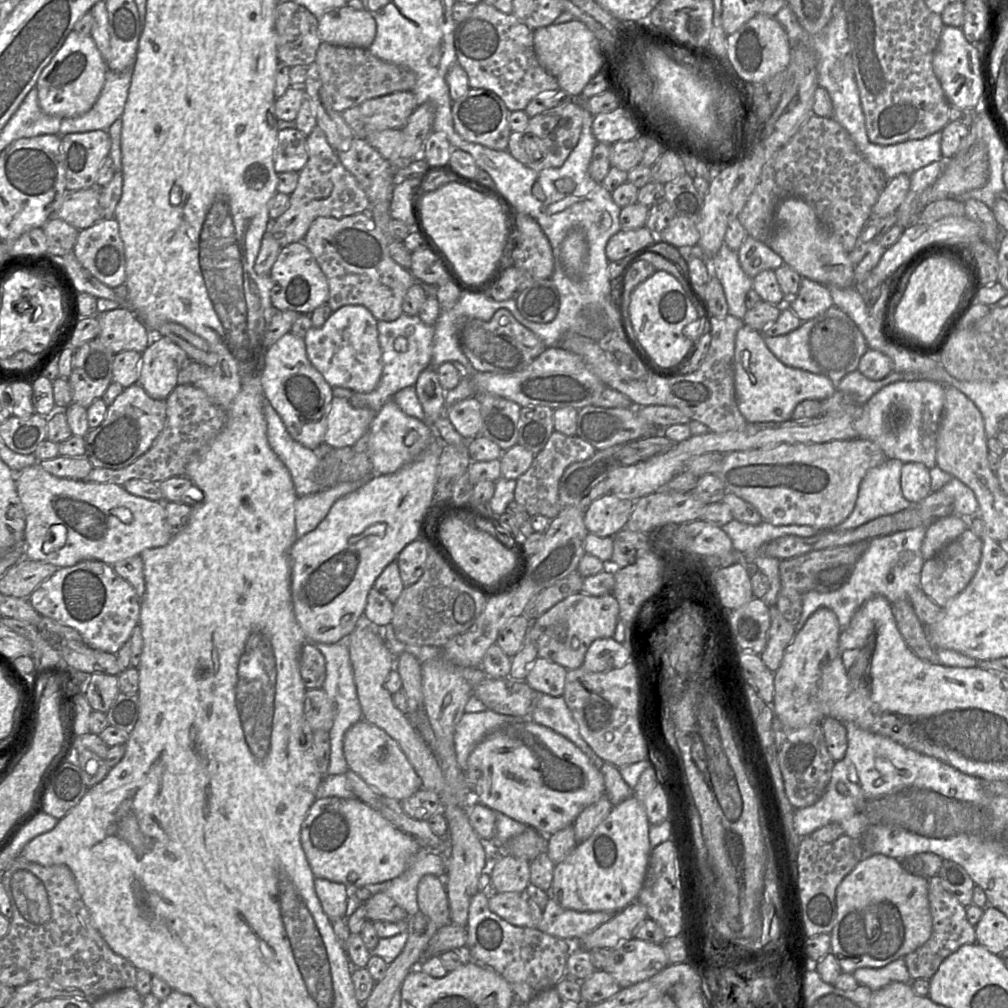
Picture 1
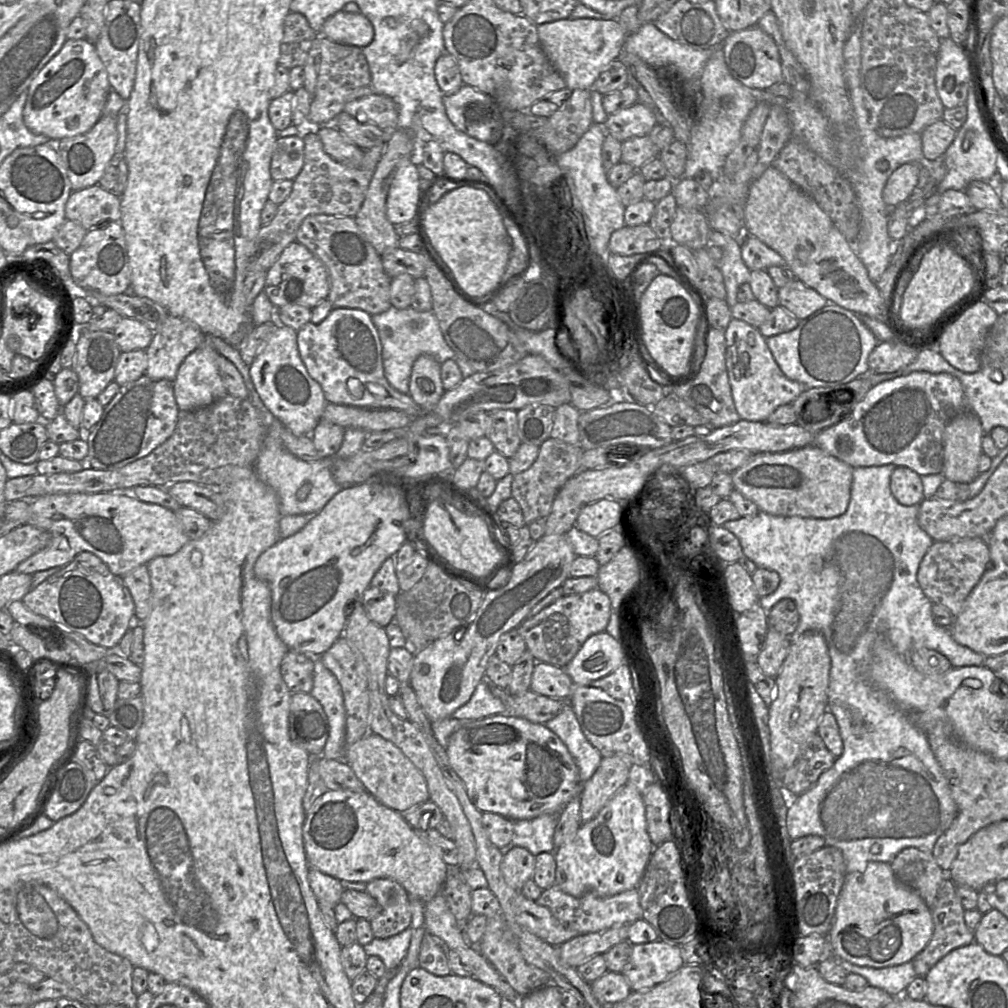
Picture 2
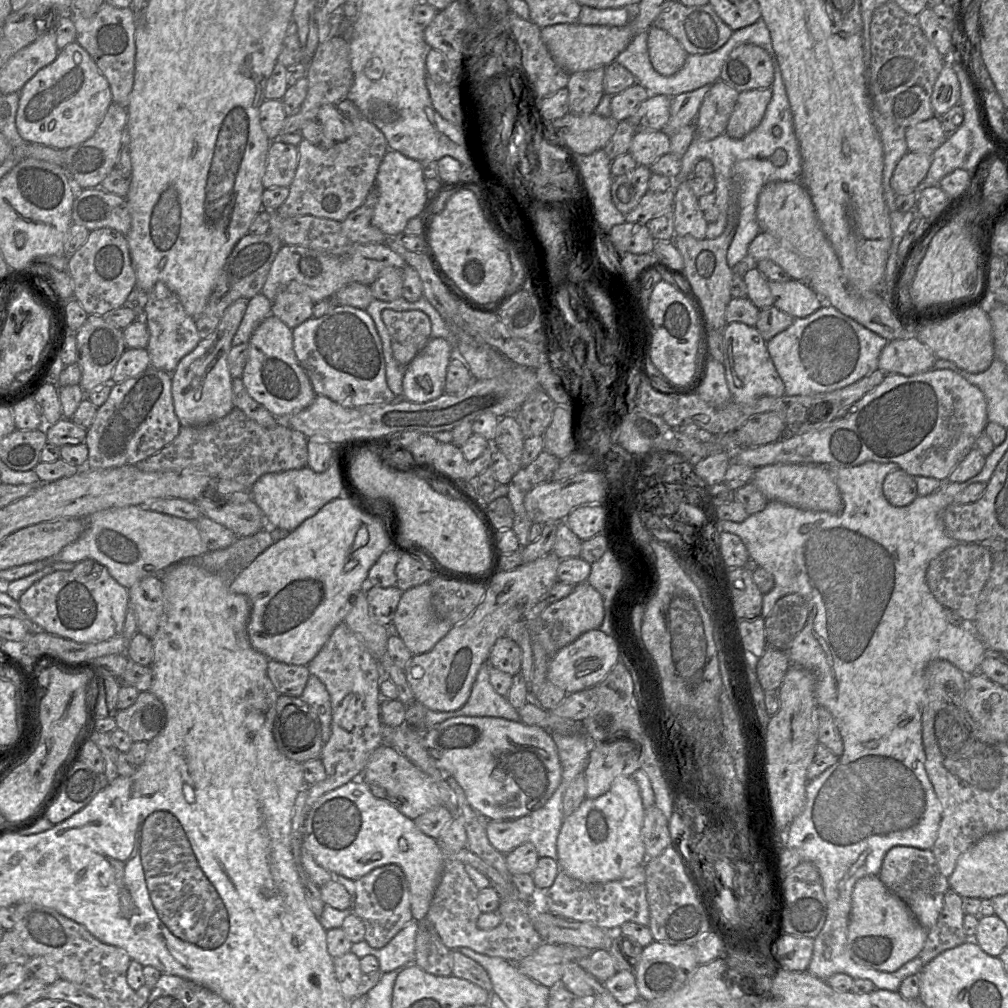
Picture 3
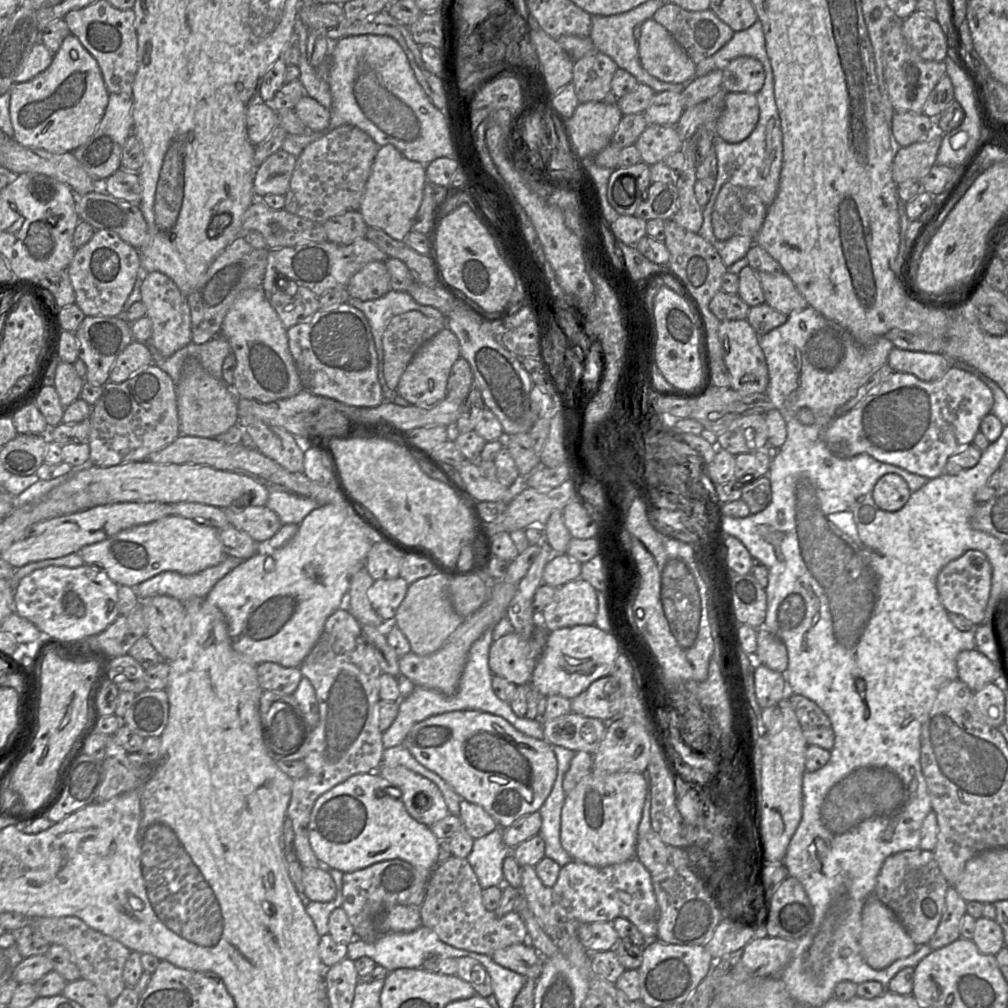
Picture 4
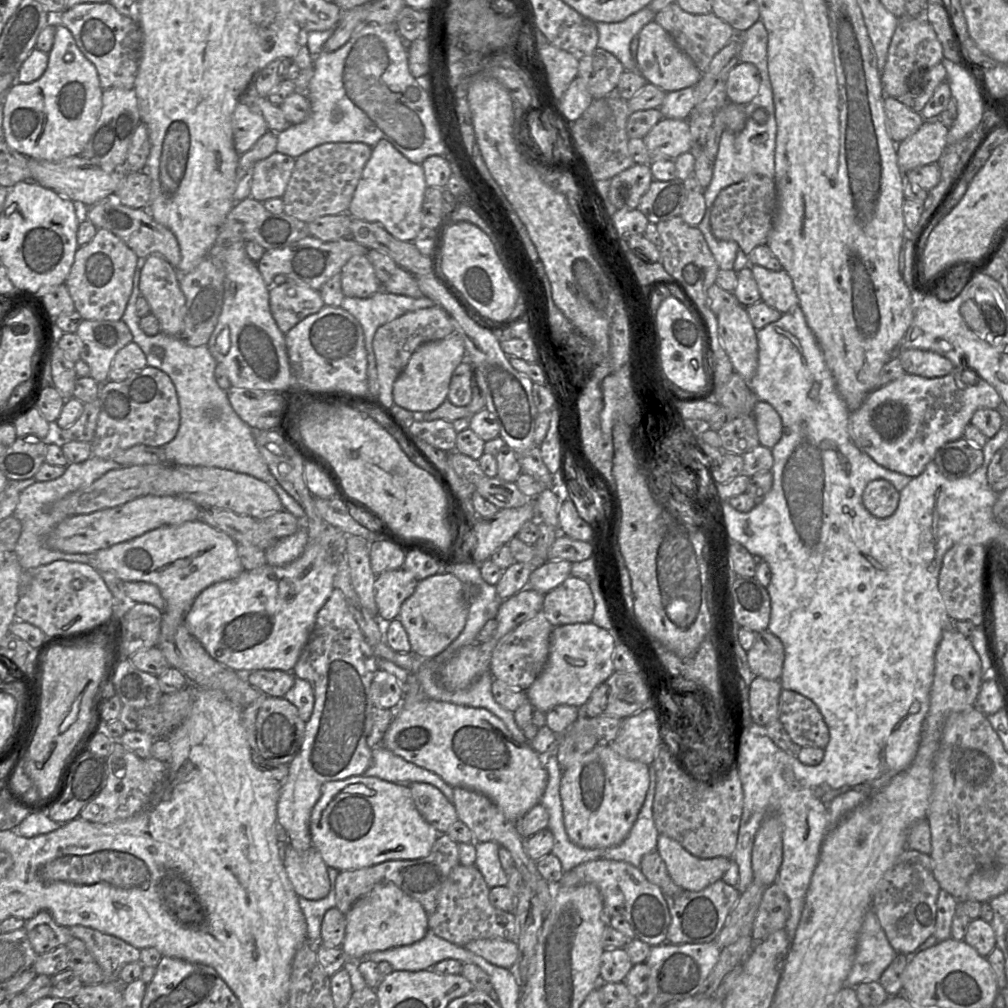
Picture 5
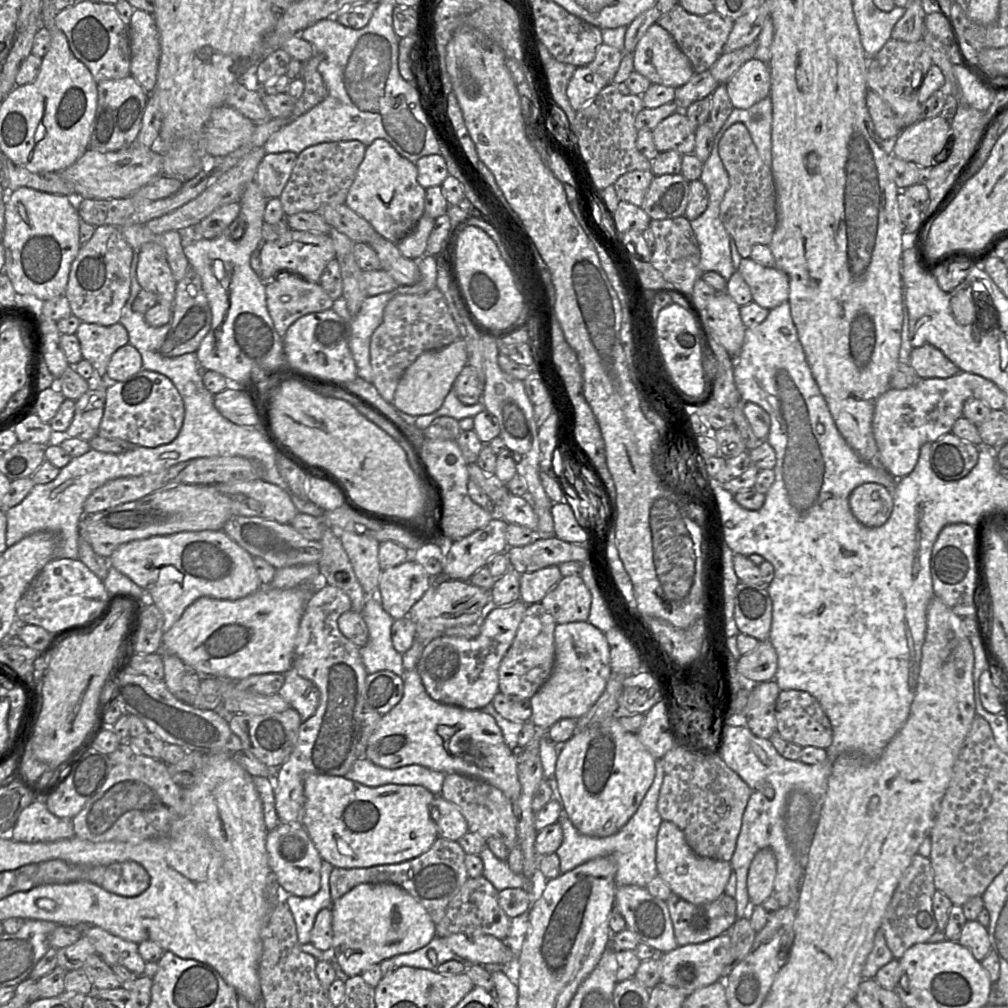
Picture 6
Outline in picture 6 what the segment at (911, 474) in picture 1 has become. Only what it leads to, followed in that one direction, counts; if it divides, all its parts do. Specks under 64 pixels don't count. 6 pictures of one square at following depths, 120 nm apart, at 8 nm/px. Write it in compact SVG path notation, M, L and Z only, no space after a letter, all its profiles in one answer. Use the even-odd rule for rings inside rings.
M874 482L857 486L848 501L854 517L867 527L882 526L893 510L892 491Z

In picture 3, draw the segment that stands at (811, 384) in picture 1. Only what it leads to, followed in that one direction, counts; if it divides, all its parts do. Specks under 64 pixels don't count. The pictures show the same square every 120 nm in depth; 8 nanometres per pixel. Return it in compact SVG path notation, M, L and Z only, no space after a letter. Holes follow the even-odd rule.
M740 322L728 323L723 329L723 338L725 376L734 402L747 404L763 396L785 395L784 383L770 357L766 341L755 327Z

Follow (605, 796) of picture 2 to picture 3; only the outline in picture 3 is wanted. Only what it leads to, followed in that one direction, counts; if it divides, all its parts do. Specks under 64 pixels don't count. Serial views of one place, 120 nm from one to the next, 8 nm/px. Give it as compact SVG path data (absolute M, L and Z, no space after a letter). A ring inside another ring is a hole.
M608 738L591 742L587 765L583 771L586 780L586 798L594 799L606 793L619 776L631 776L640 769L638 747L627 738Z

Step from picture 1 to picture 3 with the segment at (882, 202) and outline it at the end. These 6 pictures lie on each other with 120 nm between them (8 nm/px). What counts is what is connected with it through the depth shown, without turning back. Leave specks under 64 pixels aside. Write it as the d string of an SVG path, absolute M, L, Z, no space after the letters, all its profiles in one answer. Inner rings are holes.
M908 151L898 161L890 185L896 195L913 192L924 180L932 162L932 154Z

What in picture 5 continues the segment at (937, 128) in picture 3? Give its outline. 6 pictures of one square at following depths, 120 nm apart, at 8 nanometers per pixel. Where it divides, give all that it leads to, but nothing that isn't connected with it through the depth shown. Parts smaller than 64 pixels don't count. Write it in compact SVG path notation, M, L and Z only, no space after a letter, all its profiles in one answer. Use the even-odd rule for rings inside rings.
M885 96L886 129L892 140L901 142L914 134L924 123L920 112L915 112L898 99Z

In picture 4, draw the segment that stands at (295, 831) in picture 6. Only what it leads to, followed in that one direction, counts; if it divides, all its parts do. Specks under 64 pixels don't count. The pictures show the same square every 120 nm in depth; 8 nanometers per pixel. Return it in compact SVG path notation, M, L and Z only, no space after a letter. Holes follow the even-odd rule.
M324 866L304 868L303 898L312 902L330 902L336 896L336 884Z

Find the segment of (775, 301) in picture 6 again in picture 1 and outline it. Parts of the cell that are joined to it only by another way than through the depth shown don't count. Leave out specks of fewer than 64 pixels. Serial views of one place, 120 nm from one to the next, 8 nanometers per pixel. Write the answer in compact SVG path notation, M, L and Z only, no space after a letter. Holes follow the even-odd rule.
M802 277L798 293L786 300L784 306L788 306L804 322L820 315L833 305L827 286Z

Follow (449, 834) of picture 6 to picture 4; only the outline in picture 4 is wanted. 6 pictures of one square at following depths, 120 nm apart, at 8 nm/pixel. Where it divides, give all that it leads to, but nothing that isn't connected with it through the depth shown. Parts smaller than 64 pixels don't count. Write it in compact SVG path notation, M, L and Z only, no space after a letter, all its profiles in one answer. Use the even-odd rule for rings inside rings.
M381 765L375 772L393 785L384 789L398 788L400 790L400 800L408 814L417 822L430 827L450 814L441 791L427 778L402 766L390 768Z

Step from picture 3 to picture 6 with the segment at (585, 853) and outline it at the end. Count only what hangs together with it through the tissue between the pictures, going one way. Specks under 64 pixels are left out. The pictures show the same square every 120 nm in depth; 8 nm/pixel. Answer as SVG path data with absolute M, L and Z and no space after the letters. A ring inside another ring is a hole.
M615 716L575 733L559 749L554 778L563 810L577 831L598 838L616 834L650 788L655 762L637 735L626 731Z

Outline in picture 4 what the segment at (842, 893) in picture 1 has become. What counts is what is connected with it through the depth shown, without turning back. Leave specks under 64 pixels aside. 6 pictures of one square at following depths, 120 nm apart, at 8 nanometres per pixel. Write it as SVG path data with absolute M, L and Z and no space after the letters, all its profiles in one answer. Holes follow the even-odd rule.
M874 894L867 898L863 906L860 946L863 959L876 970L884 969L896 960L911 955L918 948L895 914Z

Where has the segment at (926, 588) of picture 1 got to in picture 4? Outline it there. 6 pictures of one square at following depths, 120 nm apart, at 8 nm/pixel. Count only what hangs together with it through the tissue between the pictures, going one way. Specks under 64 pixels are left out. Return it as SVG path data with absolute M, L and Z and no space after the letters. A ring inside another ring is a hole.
M971 549L949 561L940 570L936 586L948 613L962 615L975 625L980 625L990 596L991 579L992 567L987 556L981 550Z

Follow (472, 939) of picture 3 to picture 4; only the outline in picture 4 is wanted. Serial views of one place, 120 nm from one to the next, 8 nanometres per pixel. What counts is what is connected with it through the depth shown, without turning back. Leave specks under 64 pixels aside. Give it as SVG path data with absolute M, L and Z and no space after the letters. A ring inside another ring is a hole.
M451 856L435 866L428 881L424 902L420 906L422 926L434 931L441 941L458 949L491 956L495 951L528 941L526 926L515 911L498 917L494 911L487 910L482 902L482 888L467 859Z

